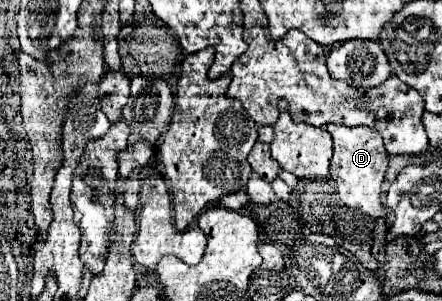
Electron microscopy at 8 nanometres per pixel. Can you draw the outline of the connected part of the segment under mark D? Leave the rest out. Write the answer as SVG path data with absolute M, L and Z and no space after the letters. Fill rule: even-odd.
M326 125L326 131L334 139L334 157L330 161L330 177L336 182L340 200L346 207L366 213L370 219L380 219L386 215L380 203L380 185L388 167L388 153L384 149L382 137L368 127L346 127L346 125Z

